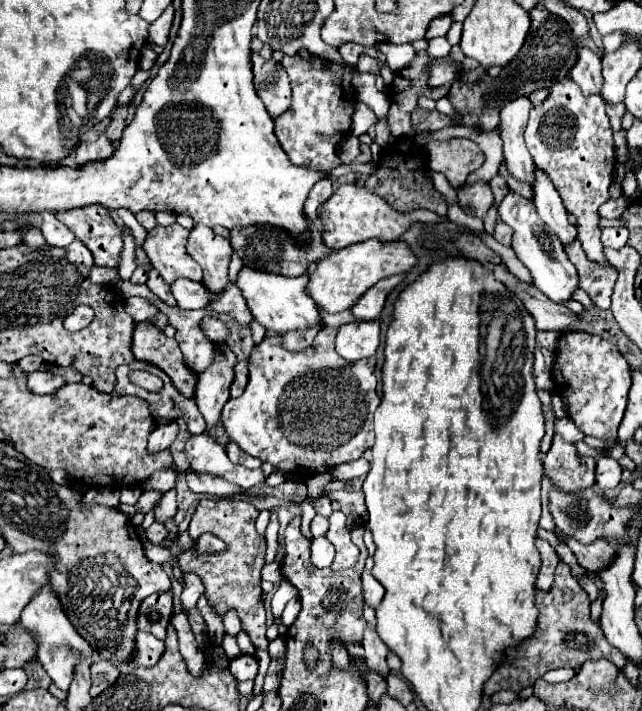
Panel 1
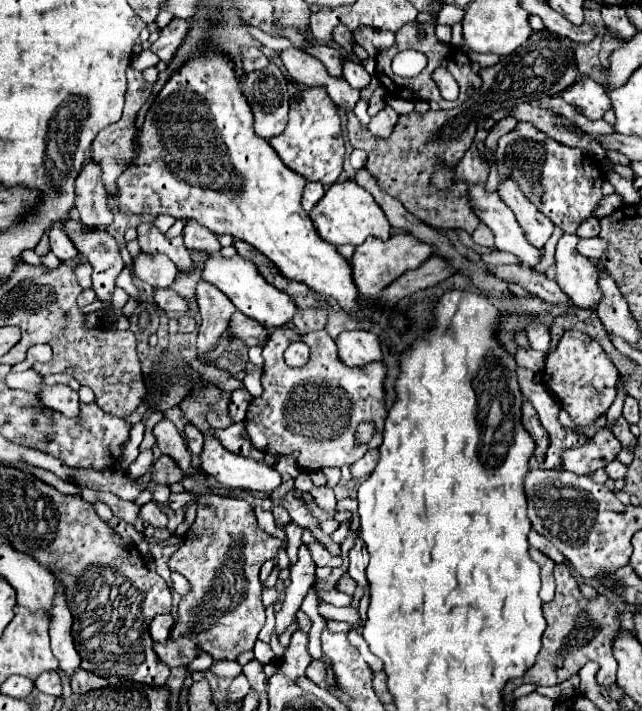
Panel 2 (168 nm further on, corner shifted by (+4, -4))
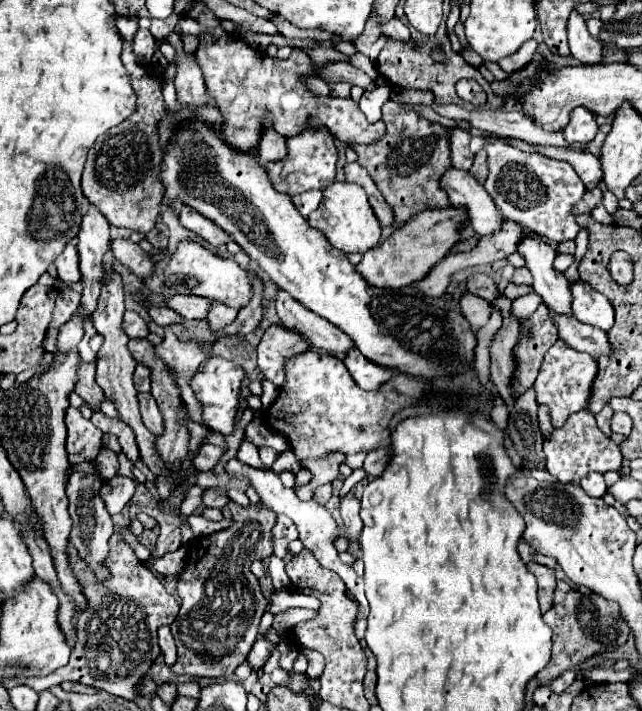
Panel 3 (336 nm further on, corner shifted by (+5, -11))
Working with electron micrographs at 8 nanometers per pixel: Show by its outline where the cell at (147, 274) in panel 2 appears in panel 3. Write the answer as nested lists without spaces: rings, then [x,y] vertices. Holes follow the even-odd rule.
[[[112,239],[110,241],[110,251],[112,255],[126,265],[130,271],[134,271],[138,277],[148,277],[152,273],[154,261],[148,257],[146,251],[142,251],[136,243],[132,243],[130,239]]]

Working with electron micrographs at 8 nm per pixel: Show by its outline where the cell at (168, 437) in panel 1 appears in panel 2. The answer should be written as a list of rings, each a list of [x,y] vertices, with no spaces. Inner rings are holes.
[[[141,450],[141,452],[139,452],[139,456],[137,456],[137,460],[129,466],[127,476],[129,476],[129,478],[133,478],[133,480],[141,478],[145,472],[149,472],[149,470],[151,470],[153,460],[155,460],[155,458],[153,458],[153,450]]]

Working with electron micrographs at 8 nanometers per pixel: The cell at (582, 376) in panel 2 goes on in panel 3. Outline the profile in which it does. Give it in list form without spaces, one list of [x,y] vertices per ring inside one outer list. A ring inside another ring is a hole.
[[[558,339],[548,349],[548,353],[544,355],[544,363],[540,367],[538,379],[532,387],[536,391],[536,403],[548,407],[554,427],[562,427],[572,413],[582,411],[586,407],[596,373],[598,373],[596,359],[592,359],[588,353],[580,353],[580,351],[572,349],[562,339]]]

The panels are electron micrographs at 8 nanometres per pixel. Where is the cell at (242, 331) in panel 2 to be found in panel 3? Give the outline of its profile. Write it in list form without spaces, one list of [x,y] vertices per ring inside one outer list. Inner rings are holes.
[[[270,325],[258,345],[258,367],[270,383],[282,387],[286,383],[284,363],[310,347],[312,345],[306,343],[298,331],[286,329],[284,325]]]

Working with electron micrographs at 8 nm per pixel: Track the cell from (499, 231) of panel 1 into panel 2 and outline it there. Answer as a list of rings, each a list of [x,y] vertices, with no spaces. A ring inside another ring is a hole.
[[[481,224],[471,236],[473,236],[473,242],[479,244],[479,246],[493,246],[495,244],[495,236],[485,224]]]

